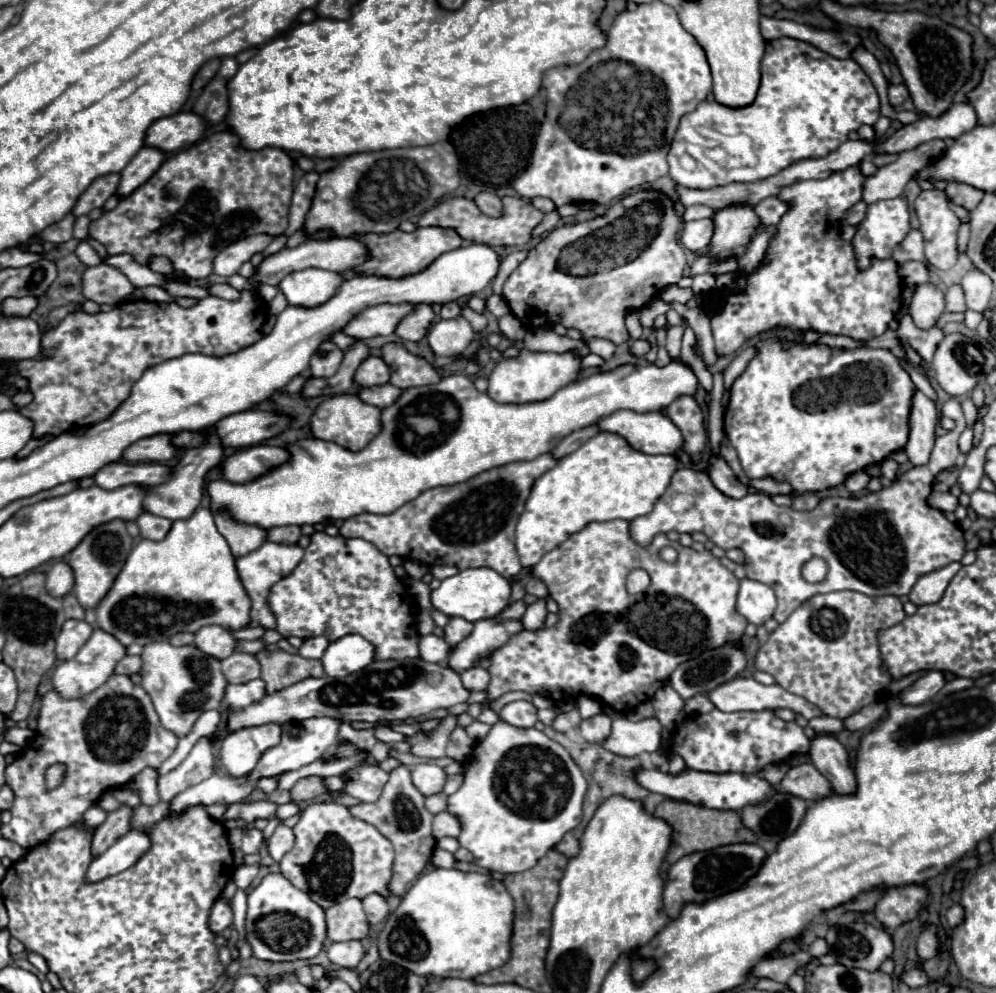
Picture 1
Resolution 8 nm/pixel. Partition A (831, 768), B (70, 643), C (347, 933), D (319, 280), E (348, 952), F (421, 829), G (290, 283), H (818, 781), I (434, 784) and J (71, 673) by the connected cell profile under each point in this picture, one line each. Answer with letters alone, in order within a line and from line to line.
A
B
C
D G
E
F
H
I
J

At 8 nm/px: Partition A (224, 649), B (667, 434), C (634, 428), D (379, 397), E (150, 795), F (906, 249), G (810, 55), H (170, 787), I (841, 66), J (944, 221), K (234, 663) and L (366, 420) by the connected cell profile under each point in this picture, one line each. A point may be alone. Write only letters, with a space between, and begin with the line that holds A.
A
B C
D
E
F
G I
H
J
K
L

